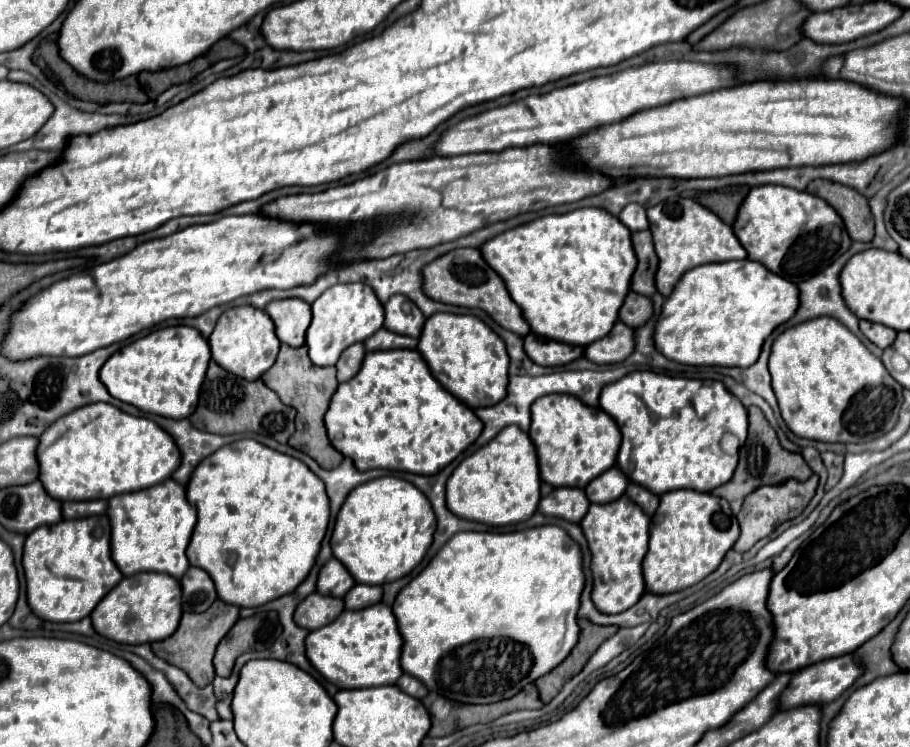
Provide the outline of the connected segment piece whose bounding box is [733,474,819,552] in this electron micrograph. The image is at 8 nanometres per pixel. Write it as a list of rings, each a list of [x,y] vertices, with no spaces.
[[[813,474],[805,482],[787,480],[787,482],[779,484],[779,486],[763,486],[763,488],[757,488],[753,494],[749,494],[745,498],[745,504],[743,504],[741,512],[737,514],[737,520],[739,520],[739,526],[741,526],[741,536],[739,536],[739,540],[735,542],[733,548],[737,552],[747,552],[755,542],[769,536],[779,524],[783,524],[783,522],[787,522],[791,518],[797,518],[805,510],[809,500],[813,498],[817,482],[819,482],[819,476]]]

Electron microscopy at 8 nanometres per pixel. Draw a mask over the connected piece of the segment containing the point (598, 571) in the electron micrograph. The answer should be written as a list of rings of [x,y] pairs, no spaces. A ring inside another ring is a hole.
[[[621,496],[611,504],[591,504],[579,526],[583,528],[591,552],[591,600],[595,608],[607,614],[625,612],[645,592],[641,562],[647,554],[649,516],[635,502],[627,500],[627,496]]]

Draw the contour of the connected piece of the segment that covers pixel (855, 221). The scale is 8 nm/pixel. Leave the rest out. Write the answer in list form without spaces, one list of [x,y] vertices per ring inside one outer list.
[[[813,180],[807,186],[809,194],[823,198],[843,218],[851,240],[871,242],[873,240],[873,216],[867,198],[849,186],[841,186],[831,180]]]

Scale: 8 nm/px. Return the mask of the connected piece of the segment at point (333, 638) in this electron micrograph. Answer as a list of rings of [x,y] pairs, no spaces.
[[[375,604],[363,610],[343,610],[331,624],[311,630],[305,648],[311,666],[339,690],[389,686],[403,674],[399,664],[403,638],[397,630],[397,620],[387,604]]]

